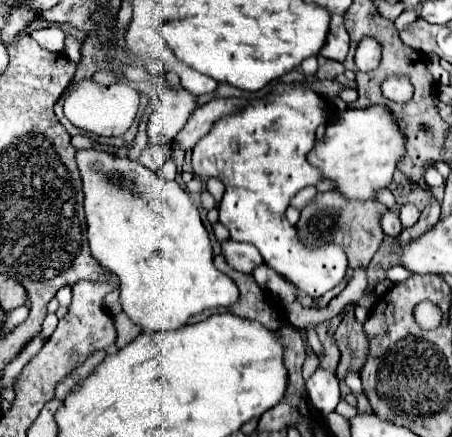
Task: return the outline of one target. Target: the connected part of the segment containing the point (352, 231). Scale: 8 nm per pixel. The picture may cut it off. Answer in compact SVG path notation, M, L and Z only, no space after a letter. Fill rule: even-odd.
M320 192L302 208L296 230L304 244L310 244L310 246L322 244L322 234L324 234L324 244L334 242L346 250L346 256L348 256L348 272L344 278L344 286L346 286L356 268L360 266L368 268L372 256L382 244L382 238L384 238L384 232L380 228L382 210L386 208L380 202L354 202L354 200L342 200L336 192ZM322 208L324 208L324 214L322 214Z

